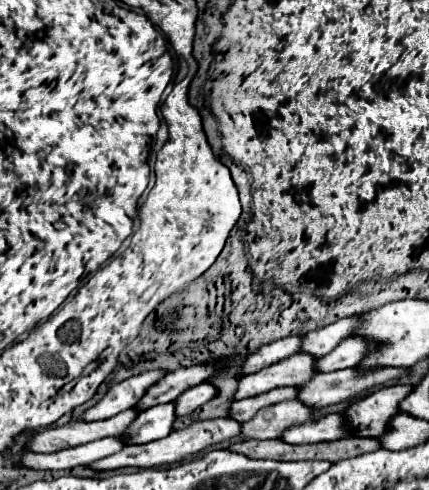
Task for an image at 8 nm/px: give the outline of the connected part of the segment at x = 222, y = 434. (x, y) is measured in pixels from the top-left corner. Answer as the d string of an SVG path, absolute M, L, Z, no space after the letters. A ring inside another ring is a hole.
M213 418L213 420L197 420L191 426L183 428L183 430L173 430L169 436L161 438L161 440L153 440L147 444L131 444L125 446L125 450L97 460L95 464L89 464L95 470L115 470L115 468L125 468L125 466L135 466L135 468L151 468L151 466L163 466L163 464L175 464L185 460L187 456L193 456L209 446L221 444L225 440L235 440L241 436L241 428L243 424L237 422L235 418Z

